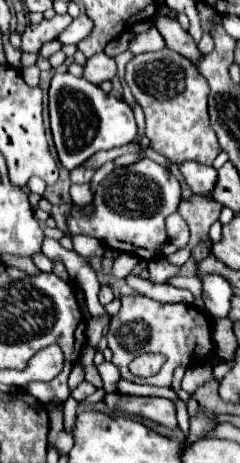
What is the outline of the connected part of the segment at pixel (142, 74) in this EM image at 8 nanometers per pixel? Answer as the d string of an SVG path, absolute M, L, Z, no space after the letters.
M166 47L156 53L134 55L126 65L126 83L146 115L146 137L152 141L154 151L174 165L184 161L212 165L220 145L208 117L210 87L192 61Z

